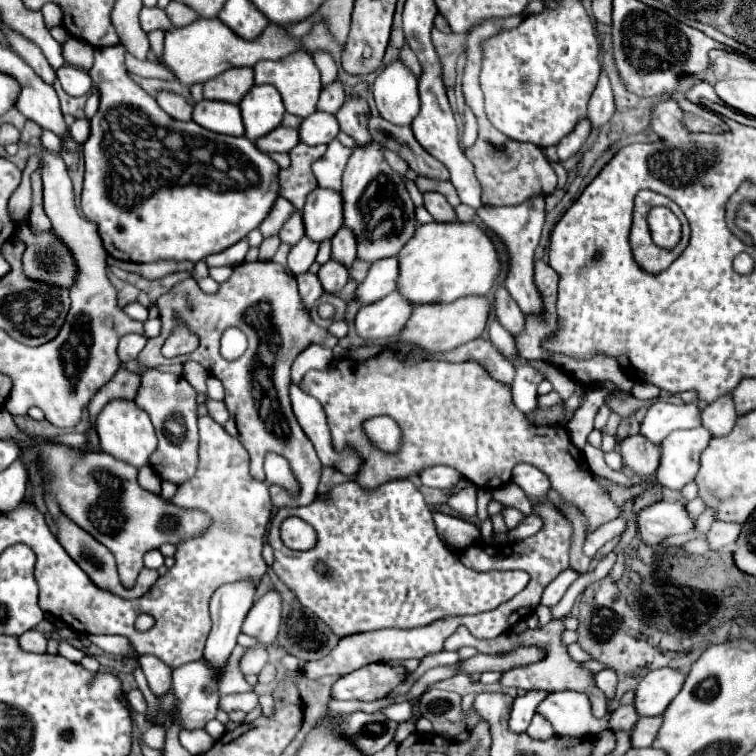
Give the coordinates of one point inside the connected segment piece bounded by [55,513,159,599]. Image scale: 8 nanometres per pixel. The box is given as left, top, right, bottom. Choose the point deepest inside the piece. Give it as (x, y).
(95, 559)

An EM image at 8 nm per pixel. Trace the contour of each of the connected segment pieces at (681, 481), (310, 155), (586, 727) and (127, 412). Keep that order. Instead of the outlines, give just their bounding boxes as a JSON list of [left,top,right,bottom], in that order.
[[655,427,711,489],[281,143,327,211],[537,691,607,739],[97,399,157,469]]

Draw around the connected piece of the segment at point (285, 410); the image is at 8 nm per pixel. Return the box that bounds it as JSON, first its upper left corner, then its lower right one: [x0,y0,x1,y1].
[137,261,337,509]

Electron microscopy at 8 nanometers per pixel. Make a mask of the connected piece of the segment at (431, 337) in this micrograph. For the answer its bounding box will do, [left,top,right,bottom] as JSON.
[399,297,491,351]

